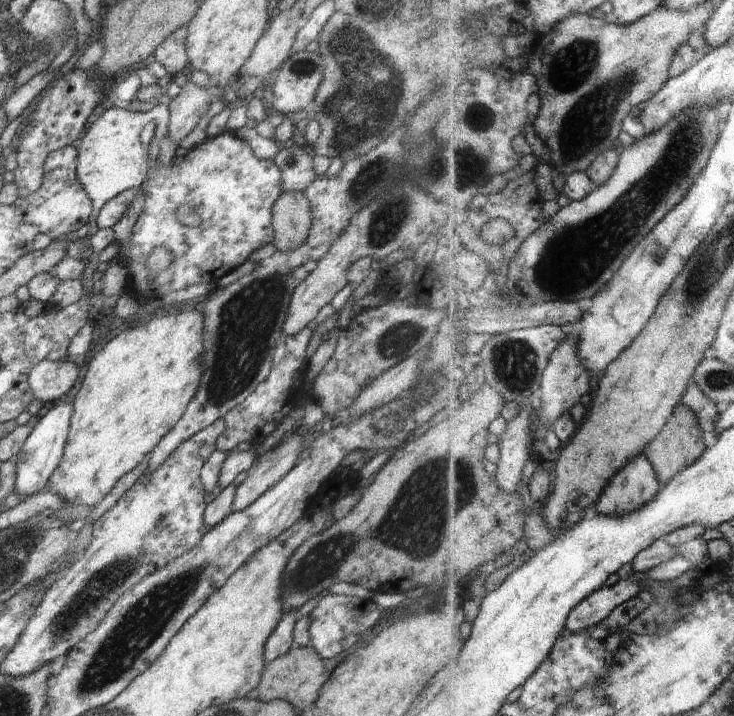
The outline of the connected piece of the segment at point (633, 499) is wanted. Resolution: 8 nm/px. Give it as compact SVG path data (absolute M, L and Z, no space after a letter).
M640 452L612 479L593 511L605 515L630 514L654 502L662 489L655 463L645 452Z

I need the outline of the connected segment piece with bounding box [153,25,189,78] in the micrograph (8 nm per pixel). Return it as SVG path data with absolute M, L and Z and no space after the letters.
M188 25L181 26L153 52L155 60L160 62L173 78L187 72L186 65L189 62L185 46L187 34Z

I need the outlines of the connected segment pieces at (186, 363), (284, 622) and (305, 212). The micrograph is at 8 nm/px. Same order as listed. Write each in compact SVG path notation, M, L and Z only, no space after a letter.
M199 308L193 309L192 311L176 312L176 314L168 314L164 316L162 314L157 318L152 314L148 314L144 324L136 326L136 328L127 328L121 331L116 338L112 338L94 358L92 362L88 364L88 370L86 370L86 376L82 380L82 387L78 390L75 396L74 403L72 404L73 412L70 421L70 432L68 433L68 440L66 441L66 446L64 447L64 452L62 455L62 460L58 465L58 468L54 470L54 474L50 477L49 490L58 494L66 504L72 506L88 506L91 509L96 506L105 496L114 488L114 485L124 474L132 472L154 448L156 445L166 436L173 426L184 416L184 411L194 394L198 390L198 385L200 384L200 376L202 376L202 354L204 354L204 342L202 340L202 314Z
M298 611L284 612L274 632L268 636L264 646L264 660L266 663L276 660L280 655L285 655L295 647L293 630L297 620Z
M283 192L272 207L274 246L280 252L296 250L308 238L312 214L302 192Z

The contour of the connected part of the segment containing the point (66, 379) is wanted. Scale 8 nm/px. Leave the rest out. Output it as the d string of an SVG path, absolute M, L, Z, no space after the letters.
M70 357L58 362L42 360L30 370L28 384L35 398L51 403L72 389L79 371L78 364L70 362Z

